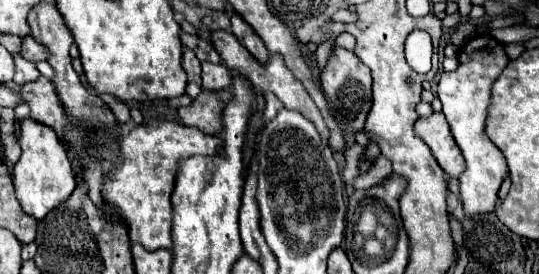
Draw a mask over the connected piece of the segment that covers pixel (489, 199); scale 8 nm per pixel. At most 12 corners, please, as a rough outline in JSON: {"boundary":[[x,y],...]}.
{"boundary":[[474,36],[436,94],[466,158],[466,214],[492,212],[508,172],[484,132],[510,58]]}

